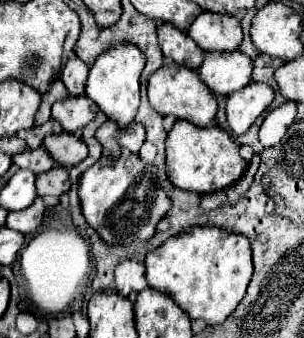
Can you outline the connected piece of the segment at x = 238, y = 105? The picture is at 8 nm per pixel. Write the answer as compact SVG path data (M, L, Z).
M250 81L240 91L234 91L226 99L226 115L230 129L240 135L248 131L248 127L256 121L256 117L272 103L274 91L266 83Z

